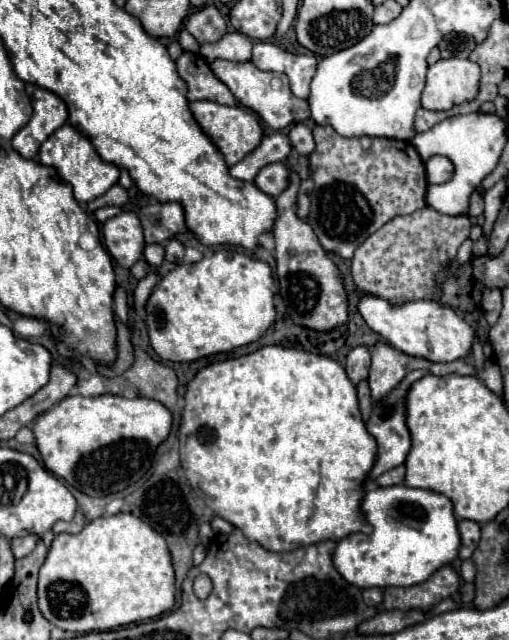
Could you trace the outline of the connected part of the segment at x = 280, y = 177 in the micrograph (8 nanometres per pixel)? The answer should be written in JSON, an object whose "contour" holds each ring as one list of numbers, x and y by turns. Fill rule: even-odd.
{"contour":[[271,163,271,165,265,165,255,181,253,181,263,193,271,195,271,197,277,197,283,189,285,189,285,183,289,183,289,169,283,165,283,163]]}

